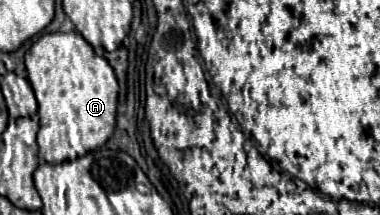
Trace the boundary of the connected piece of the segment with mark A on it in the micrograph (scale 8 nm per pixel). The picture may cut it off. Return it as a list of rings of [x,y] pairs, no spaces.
[[[46,33],[26,51],[28,81],[32,81],[38,103],[38,153],[48,163],[64,163],[98,149],[108,141],[116,127],[118,81],[104,57],[98,57],[80,33]]]

